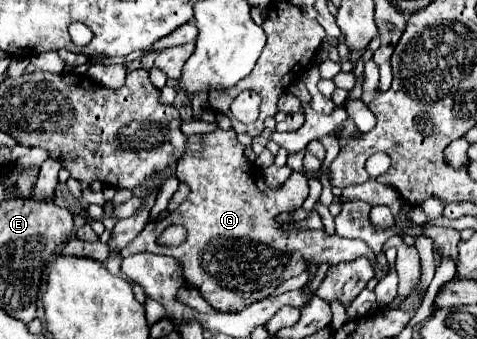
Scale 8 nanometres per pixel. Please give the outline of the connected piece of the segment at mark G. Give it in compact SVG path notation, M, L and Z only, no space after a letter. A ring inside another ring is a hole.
M217 127L211 133L189 135L189 149L185 149L185 157L177 161L177 177L189 187L189 195L167 221L181 223L187 229L185 243L165 249L155 243L161 231L141 231L125 249L121 249L121 255L129 257L149 251L175 257L183 267L185 283L193 285L215 311L239 313L243 307L263 301L283 281L299 275L311 263L335 265L357 257L369 257L377 279L383 279L389 273L389 267L377 265L377 255L361 239L329 237L323 229L287 231L285 223L279 223L277 217L301 209L309 195L307 177L293 171L279 189L269 189L261 171L247 161L245 147L237 141L233 129L225 131Z

